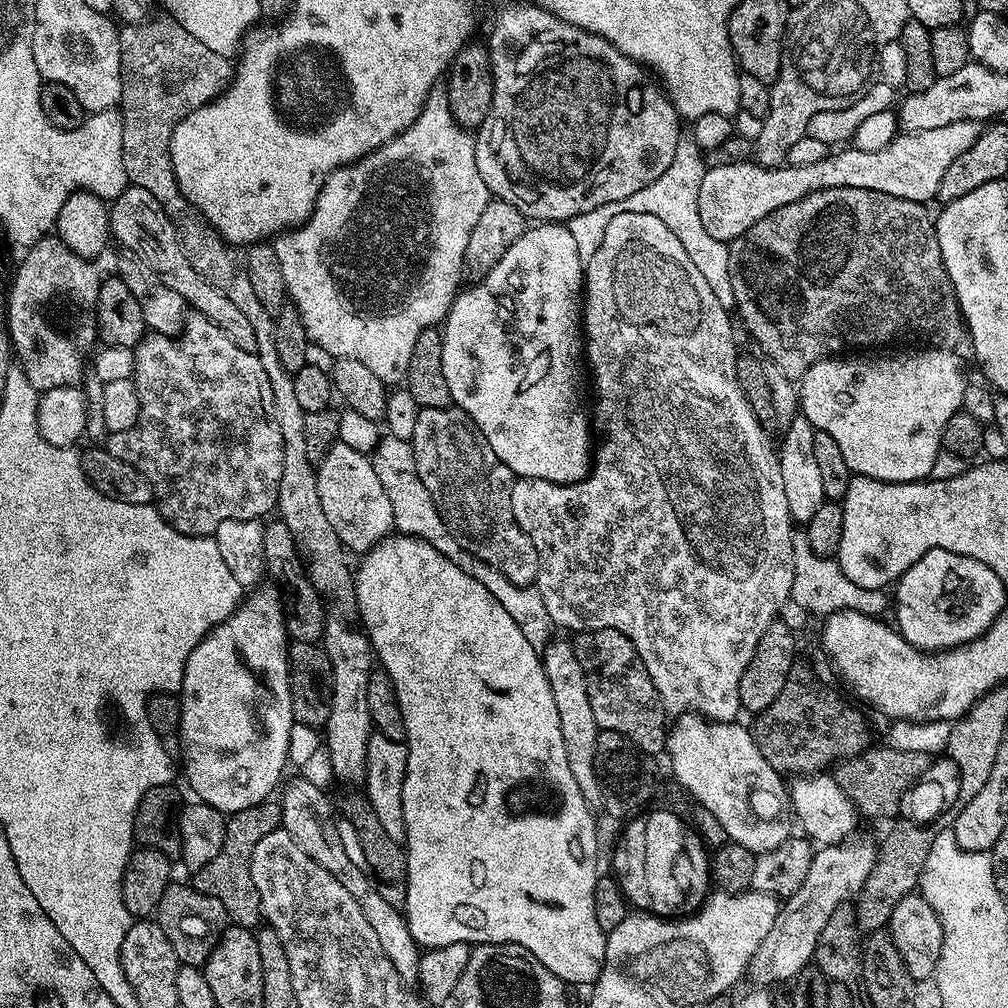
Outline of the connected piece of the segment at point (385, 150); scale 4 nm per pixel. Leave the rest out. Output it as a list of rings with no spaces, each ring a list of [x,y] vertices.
[[[437,86],[429,92],[420,107],[418,118],[406,130],[402,130],[392,140],[388,140],[381,148],[374,149],[353,164],[342,166],[331,172],[322,186],[316,199],[310,218],[298,228],[285,230],[275,237],[274,247],[278,254],[278,263],[282,266],[282,278],[286,278],[288,300],[301,316],[302,326],[309,341],[316,344],[332,358],[354,358],[354,362],[362,362],[385,386],[396,386],[408,375],[410,353],[414,351],[414,342],[418,342],[418,334],[427,328],[435,328],[452,309],[456,298],[460,276],[464,267],[466,242],[470,242],[470,230],[474,230],[482,210],[486,210],[490,193],[486,182],[482,182],[482,174],[478,174],[476,161],[476,141],[469,129],[458,125],[451,116],[447,94],[443,87]]]

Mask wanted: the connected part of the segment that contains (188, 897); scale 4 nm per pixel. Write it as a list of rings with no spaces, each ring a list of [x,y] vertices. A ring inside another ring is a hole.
[[[169,883],[166,894],[162,894],[162,902],[158,902],[154,919],[162,926],[166,938],[170,938],[181,965],[200,968],[210,958],[212,947],[219,942],[229,918],[218,898],[197,892],[191,883],[176,883]]]

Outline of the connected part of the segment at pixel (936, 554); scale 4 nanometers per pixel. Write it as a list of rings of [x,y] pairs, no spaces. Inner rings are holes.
[[[932,548],[922,554],[910,570],[901,572],[894,591],[895,627],[907,644],[929,654],[980,639],[1005,611],[1006,586],[998,574],[982,562],[950,550]]]

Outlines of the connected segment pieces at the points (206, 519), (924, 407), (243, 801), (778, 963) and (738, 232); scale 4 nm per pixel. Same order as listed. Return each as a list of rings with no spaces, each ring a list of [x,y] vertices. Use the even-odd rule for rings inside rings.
[[[195,310],[184,317],[184,331],[179,336],[163,336],[149,331],[136,343],[136,370],[132,373],[131,382],[136,387],[140,399],[138,422],[130,430],[114,432],[107,437],[106,447],[114,458],[122,458],[122,462],[130,462],[134,470],[146,477],[152,487],[152,499],[162,518],[174,530],[187,536],[212,536],[222,522],[231,520],[260,520],[267,517],[268,511],[276,508],[278,486],[282,482],[282,434],[278,434],[278,422],[274,422],[274,394],[270,390],[270,378],[266,378],[266,370],[262,370],[262,362],[255,351],[247,352],[242,346],[234,346],[230,338],[210,318],[206,318]]]
[[[927,346],[912,351],[916,352],[900,352],[897,356],[848,354],[843,358],[825,358],[814,362],[814,366],[810,366],[806,370],[806,374],[800,377],[798,381],[799,411],[810,421],[816,431],[830,434],[830,438],[834,438],[834,442],[838,442],[838,450],[842,450],[842,458],[846,458],[846,466],[850,466],[850,470],[855,475],[869,476],[875,480],[885,480],[888,484],[911,484],[930,477],[935,456],[941,452],[940,439],[942,438],[942,430],[946,426],[946,422],[950,422],[953,414],[961,411],[964,407],[963,394],[966,378],[964,378],[964,364],[955,356],[957,353],[947,348],[930,348]]]
[[[275,587],[264,588],[253,591],[252,596],[243,601],[240,607],[232,613],[229,620],[225,620],[216,628],[211,628],[204,637],[194,646],[194,650],[188,655],[188,660],[184,663],[184,673],[180,683],[178,697],[180,699],[181,716],[179,731],[184,731],[180,738],[180,752],[184,755],[184,776],[188,779],[190,787],[196,791],[195,799],[197,801],[209,804],[218,809],[219,812],[231,814],[241,812],[255,804],[263,804],[269,799],[268,796],[272,791],[277,791],[281,783],[280,775],[283,774],[284,768],[289,767],[288,763],[288,746],[290,740],[290,730],[293,726],[292,707],[290,706],[290,674],[288,673],[288,645],[290,637],[286,626],[284,625],[284,606],[282,596]]]
[[[868,840],[852,843],[829,844],[815,849],[805,881],[796,893],[783,901],[770,934],[762,938],[762,946],[758,946],[754,958],[748,964],[746,976],[756,983],[753,985],[772,986],[768,984],[780,984],[783,980],[791,982],[803,968],[813,963],[815,946],[830,916],[860,895],[876,861],[878,848],[875,843],[871,844]]]
[[[979,120],[950,122],[950,126],[938,126],[935,130],[897,135],[882,150],[865,151],[844,146],[821,161],[804,166],[785,163],[779,168],[765,168],[763,164],[748,160],[737,164],[712,164],[705,171],[702,186],[698,186],[698,215],[710,238],[736,242],[750,230],[750,226],[754,226],[754,222],[766,218],[766,214],[790,202],[798,202],[798,198],[831,188],[878,190],[919,204],[935,201],[938,186],[942,186],[942,174],[950,170],[954,158],[966,154],[966,150],[974,146],[981,131]]]

